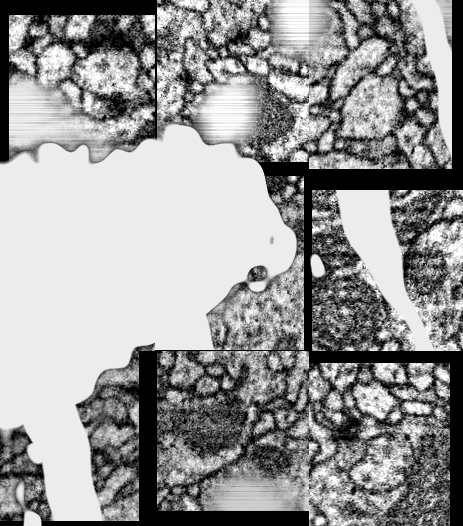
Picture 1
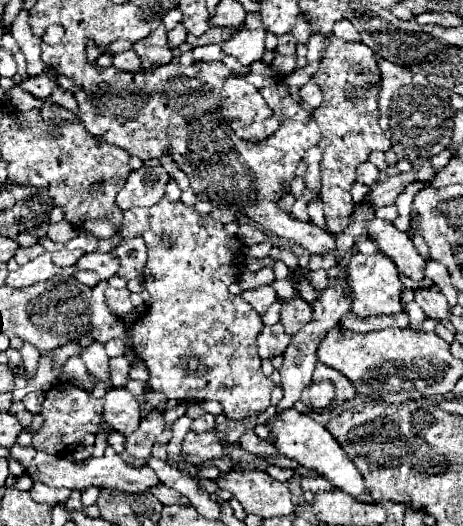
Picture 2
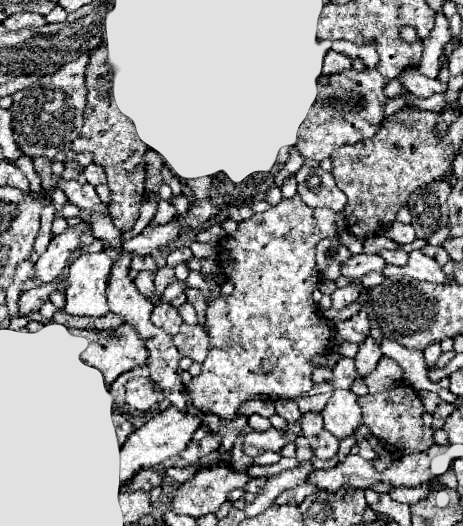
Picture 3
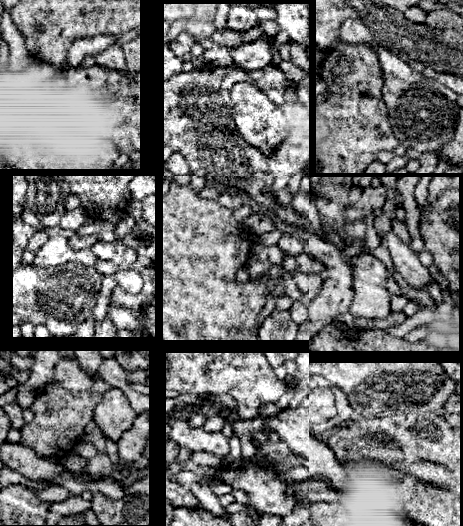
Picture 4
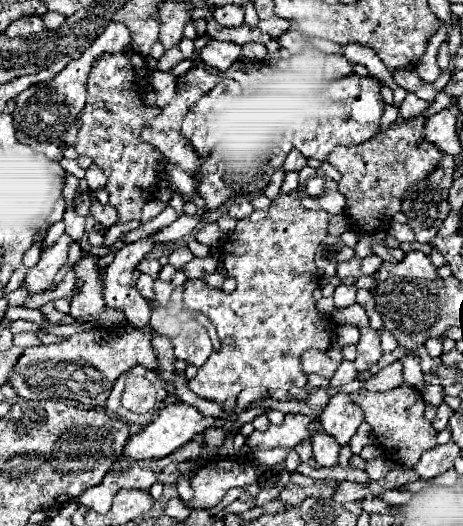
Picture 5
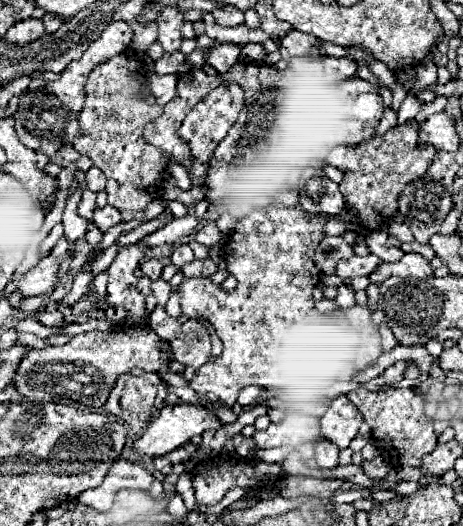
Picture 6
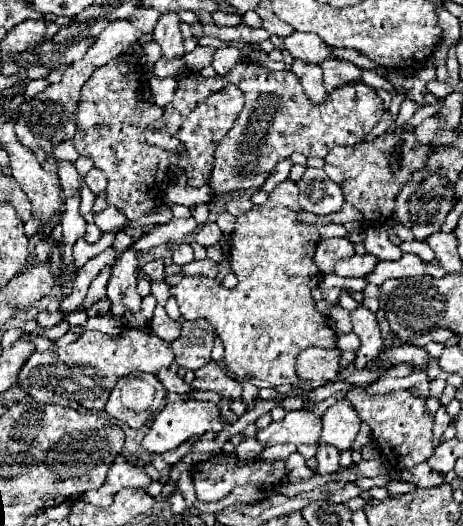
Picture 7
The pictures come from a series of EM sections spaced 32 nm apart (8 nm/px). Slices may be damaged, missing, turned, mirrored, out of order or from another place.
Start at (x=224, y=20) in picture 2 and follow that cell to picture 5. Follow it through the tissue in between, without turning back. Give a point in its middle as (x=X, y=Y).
(x=229, y=16)

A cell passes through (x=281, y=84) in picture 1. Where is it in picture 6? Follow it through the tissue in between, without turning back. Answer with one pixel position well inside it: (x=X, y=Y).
(x=411, y=265)

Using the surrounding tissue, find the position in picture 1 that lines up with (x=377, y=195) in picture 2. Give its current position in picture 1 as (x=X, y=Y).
(x=374, y=16)

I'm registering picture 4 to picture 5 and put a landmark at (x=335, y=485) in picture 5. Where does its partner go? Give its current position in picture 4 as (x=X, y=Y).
(x=121, y=484)

